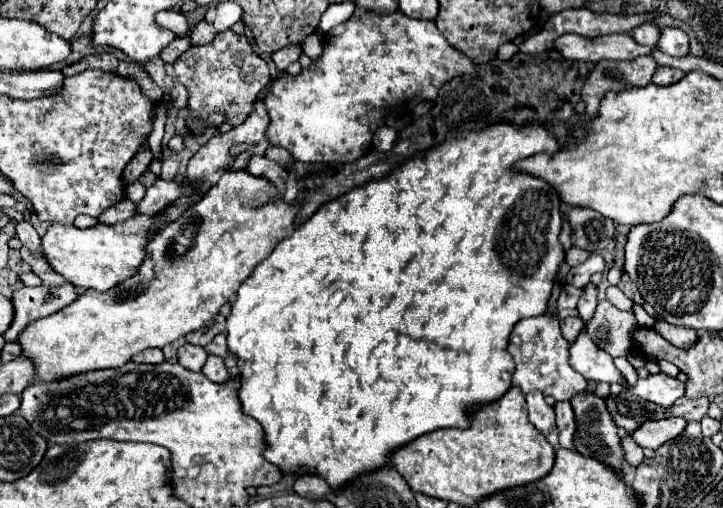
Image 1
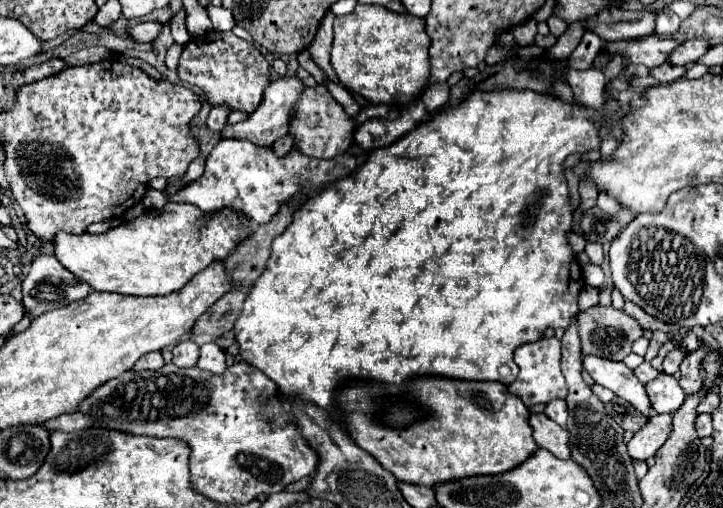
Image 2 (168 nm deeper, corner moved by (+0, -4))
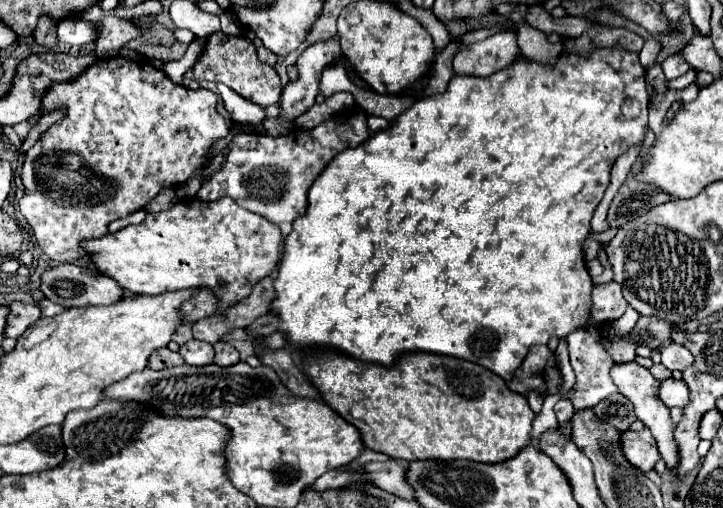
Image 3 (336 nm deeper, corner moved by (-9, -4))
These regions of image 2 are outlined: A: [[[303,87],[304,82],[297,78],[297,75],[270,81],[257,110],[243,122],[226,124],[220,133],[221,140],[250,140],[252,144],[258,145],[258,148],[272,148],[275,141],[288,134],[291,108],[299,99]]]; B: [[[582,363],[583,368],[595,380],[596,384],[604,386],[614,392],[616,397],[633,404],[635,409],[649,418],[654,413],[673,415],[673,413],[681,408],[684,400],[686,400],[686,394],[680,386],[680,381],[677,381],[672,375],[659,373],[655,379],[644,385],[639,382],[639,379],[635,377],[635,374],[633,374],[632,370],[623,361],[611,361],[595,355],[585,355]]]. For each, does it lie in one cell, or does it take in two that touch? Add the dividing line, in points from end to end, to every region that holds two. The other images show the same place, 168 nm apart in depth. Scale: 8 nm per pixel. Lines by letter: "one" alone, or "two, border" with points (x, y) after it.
A: one
B: two, border (644, 385), (648, 402), (654, 412)

